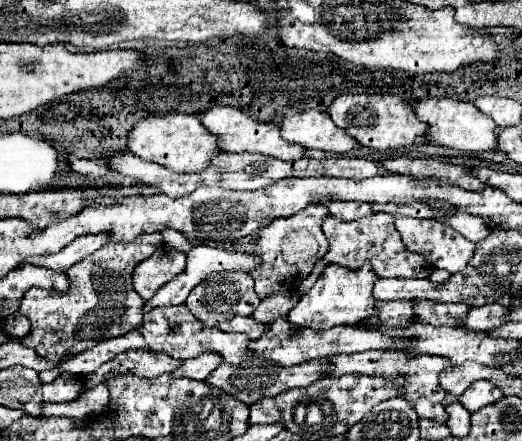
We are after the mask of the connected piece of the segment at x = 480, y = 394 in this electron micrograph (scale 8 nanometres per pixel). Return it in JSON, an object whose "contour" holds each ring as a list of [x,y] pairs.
{"contour":[[[477,380],[473,382],[461,396],[459,396],[459,402],[469,410],[469,412],[475,412],[477,408],[483,408],[491,402],[497,402],[503,398],[503,392],[493,386],[493,382],[489,380]]]}

